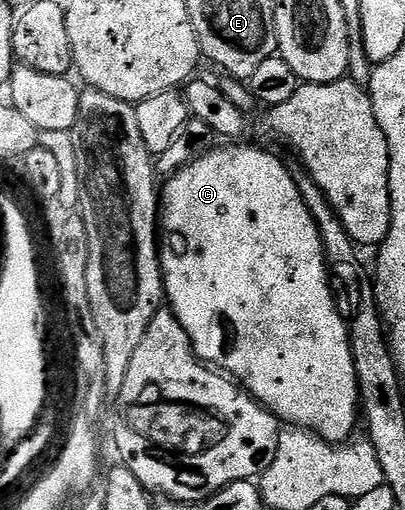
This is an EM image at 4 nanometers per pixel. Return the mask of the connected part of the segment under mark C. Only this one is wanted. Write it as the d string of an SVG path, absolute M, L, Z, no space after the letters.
M229 142L226 148L213 148L202 154L198 160L185 164L169 181L164 181L159 192L159 224L169 235L169 244L173 249L162 247L161 275L165 277L165 300L175 314L175 318L183 326L195 354L204 364L228 374L236 380L249 395L254 396L268 412L272 412L278 420L289 426L306 429L322 440L331 444L346 443L354 435L357 424L359 428L359 409L361 391L357 385L355 362L349 345L349 324L341 317L337 309L337 300L333 297L333 288L329 285L330 265L325 258L323 242L317 229L311 210L298 186L292 180L286 162L280 160L273 152L265 148L252 148L245 142Z

